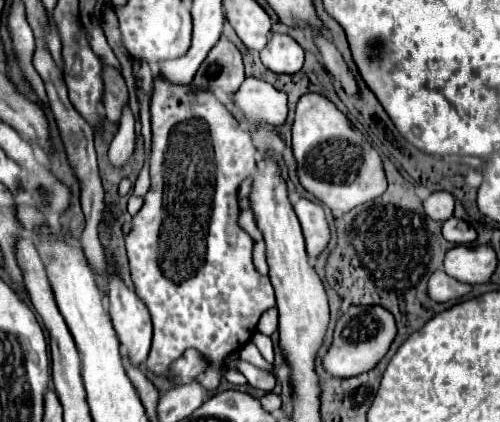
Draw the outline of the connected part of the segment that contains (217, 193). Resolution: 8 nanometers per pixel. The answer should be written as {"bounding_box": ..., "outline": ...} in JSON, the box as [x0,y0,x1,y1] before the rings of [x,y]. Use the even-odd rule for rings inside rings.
{"bounding_box":[126,80,276,390],"outline":[[[154,80],[150,112],[150,190],[126,234],[132,282],[138,298],[148,306],[154,324],[154,340],[146,366],[152,374],[168,378],[172,362],[194,346],[208,362],[208,368],[196,382],[206,390],[216,390],[222,380],[224,358],[248,344],[260,316],[276,306],[270,280],[260,276],[252,264],[254,242],[236,226],[240,212],[236,192],[240,182],[256,166],[256,150],[250,134],[240,128],[238,120],[214,94],[188,94],[188,86],[164,86],[164,82]]]}

